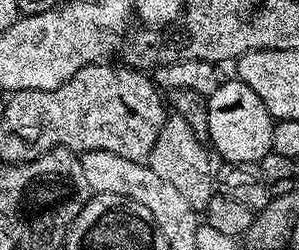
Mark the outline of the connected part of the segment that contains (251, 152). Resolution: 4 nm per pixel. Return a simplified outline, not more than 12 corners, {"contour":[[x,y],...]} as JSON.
{"contour":[[238,77],[207,96],[223,163],[272,154],[276,120]]}

